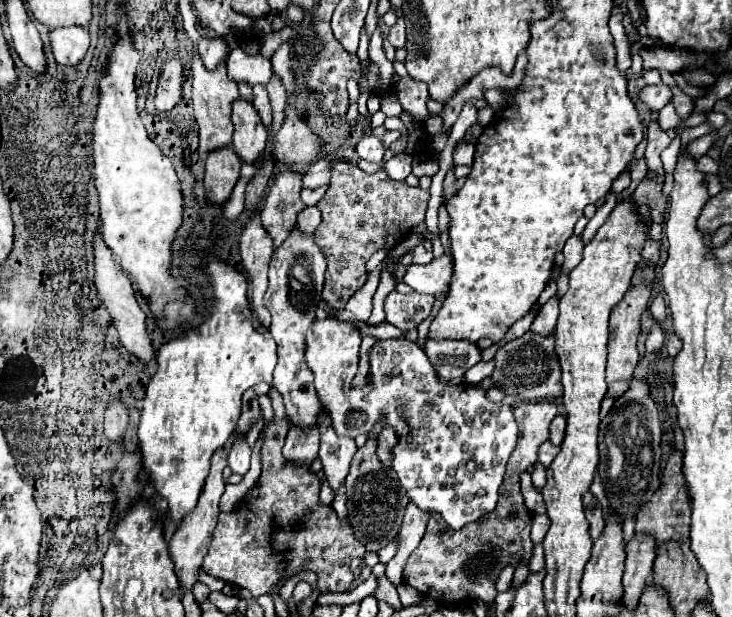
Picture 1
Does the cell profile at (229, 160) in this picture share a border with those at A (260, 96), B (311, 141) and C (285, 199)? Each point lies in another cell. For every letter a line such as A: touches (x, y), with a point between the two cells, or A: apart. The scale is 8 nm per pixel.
A: apart
B: apart
C: apart

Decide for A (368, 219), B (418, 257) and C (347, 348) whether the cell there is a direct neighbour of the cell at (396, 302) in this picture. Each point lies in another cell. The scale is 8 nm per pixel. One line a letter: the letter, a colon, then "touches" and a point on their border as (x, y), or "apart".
A: apart
B: apart
C: apart

